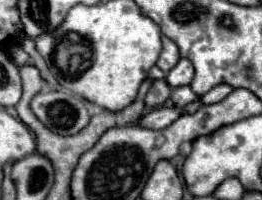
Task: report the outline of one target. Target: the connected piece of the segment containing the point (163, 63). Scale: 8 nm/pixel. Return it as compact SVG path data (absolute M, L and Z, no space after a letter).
M163 35L163 51L161 51L161 55L159 55L157 67L167 73L167 71L171 71L171 69L177 65L179 59L181 59L181 53L179 53L177 43L175 43L173 39L169 39L169 37Z

